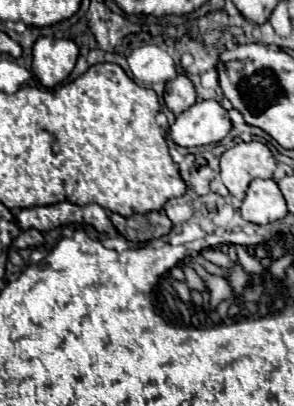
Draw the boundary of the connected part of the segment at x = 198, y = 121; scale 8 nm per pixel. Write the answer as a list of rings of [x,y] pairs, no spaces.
[[[204,100],[182,112],[170,126],[170,138],[178,146],[206,146],[222,142],[232,128],[228,112],[216,100]]]

